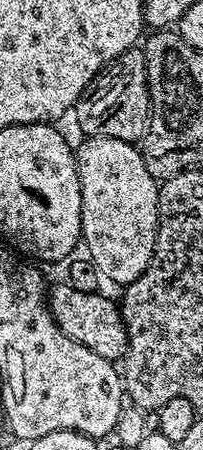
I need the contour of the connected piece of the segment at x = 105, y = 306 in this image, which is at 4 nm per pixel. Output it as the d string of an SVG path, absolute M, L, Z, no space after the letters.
M66 281L56 284L55 287L53 284L48 291L50 312L61 331L72 337L72 341L80 341L80 345L92 349L92 353L100 353L100 357L118 361L125 356L128 345L122 308L115 300L113 303L108 296L102 294L98 291L80 293L72 289Z

